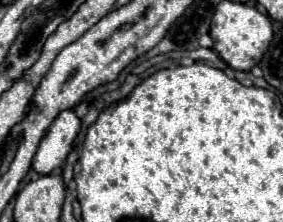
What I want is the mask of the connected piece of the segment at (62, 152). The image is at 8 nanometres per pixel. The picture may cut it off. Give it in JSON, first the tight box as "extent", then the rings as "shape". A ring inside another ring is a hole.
{"extent":[32,110,80,176],"shape":[[[72,110],[60,112],[58,118],[48,128],[48,132],[44,134],[34,154],[32,168],[42,176],[52,174],[52,170],[56,170],[66,160],[78,132],[80,132],[80,120],[76,118],[76,114]]]}

